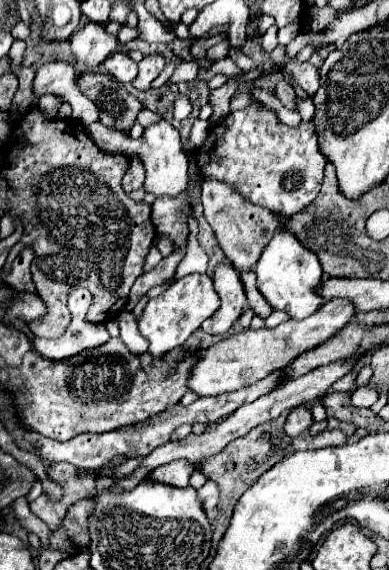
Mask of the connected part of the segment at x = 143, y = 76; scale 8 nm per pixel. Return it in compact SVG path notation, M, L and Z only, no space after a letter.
M156 53L144 57L144 59L138 63L140 73L138 73L138 77L132 81L132 87L134 87L134 89L140 89L140 91L148 91L148 89L150 89L150 83L162 73L164 63L166 63L166 59L164 59L162 55L156 55Z

